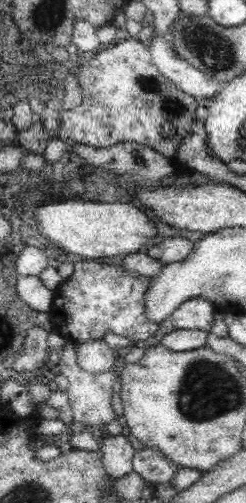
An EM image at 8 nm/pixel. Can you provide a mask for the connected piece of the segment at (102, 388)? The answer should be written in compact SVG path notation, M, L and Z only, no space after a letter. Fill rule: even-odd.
M70 342L64 347L64 353L62 357L57 358L58 368L63 373L68 381L69 385L66 389L68 394L68 402L70 403L70 410L72 411L72 420L79 424L84 424L86 427L101 426L104 428L112 420L117 420L118 415L115 414L114 408L112 408L112 389L114 389L114 374L111 371L104 373L88 373L78 366L76 358L74 358L74 349Z

